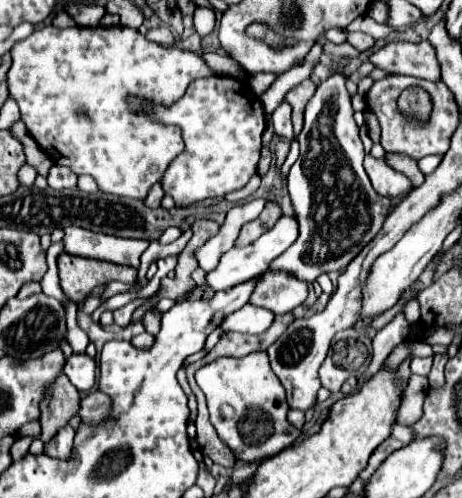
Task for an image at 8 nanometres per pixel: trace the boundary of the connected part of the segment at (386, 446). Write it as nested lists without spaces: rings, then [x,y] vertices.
[[[394,437],[386,439],[384,443],[380,443],[380,447],[372,453],[372,457],[370,457],[370,461],[368,461],[368,467],[360,473],[360,479],[368,481],[370,475],[376,471],[376,467],[378,467],[378,465],[380,465],[392,451],[396,451],[396,449],[400,449],[400,447],[402,447],[402,443],[400,443],[398,439],[394,439]]]

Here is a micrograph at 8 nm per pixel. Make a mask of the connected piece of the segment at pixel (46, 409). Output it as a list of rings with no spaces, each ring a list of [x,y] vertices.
[[[62,373],[58,377],[58,381],[52,385],[52,397],[44,399],[44,403],[42,403],[42,415],[40,415],[42,435],[40,435],[40,439],[44,443],[48,443],[62,427],[68,425],[68,421],[74,415],[78,415],[78,409],[80,409],[80,393]]]

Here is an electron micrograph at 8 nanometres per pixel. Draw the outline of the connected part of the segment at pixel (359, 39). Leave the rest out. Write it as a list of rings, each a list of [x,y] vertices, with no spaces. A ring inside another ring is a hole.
[[[348,33],[348,43],[352,47],[356,47],[358,51],[368,51],[370,47],[374,47],[374,39],[370,35],[364,35],[364,33]]]

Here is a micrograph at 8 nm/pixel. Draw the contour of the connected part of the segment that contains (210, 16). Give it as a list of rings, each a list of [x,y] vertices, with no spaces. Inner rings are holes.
[[[196,7],[196,11],[194,11],[194,29],[196,29],[196,33],[198,35],[208,35],[208,33],[212,33],[214,25],[216,25],[214,11],[208,9],[208,7]]]

